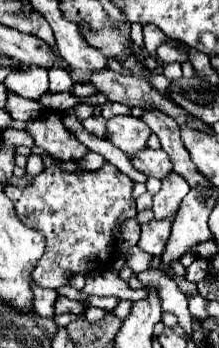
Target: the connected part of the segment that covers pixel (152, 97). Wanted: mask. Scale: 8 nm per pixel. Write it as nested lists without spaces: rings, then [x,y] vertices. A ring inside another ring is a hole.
[[[103,69],[103,71],[95,71],[95,75],[91,75],[87,83],[95,85],[97,91],[107,95],[109,101],[125,103],[129,107],[135,107],[135,105],[157,107],[167,115],[171,115],[181,127],[185,125],[185,111],[181,107],[175,107],[175,103],[171,103],[159,91],[155,91],[145,79],[131,77],[131,75],[127,77],[111,69]]]

